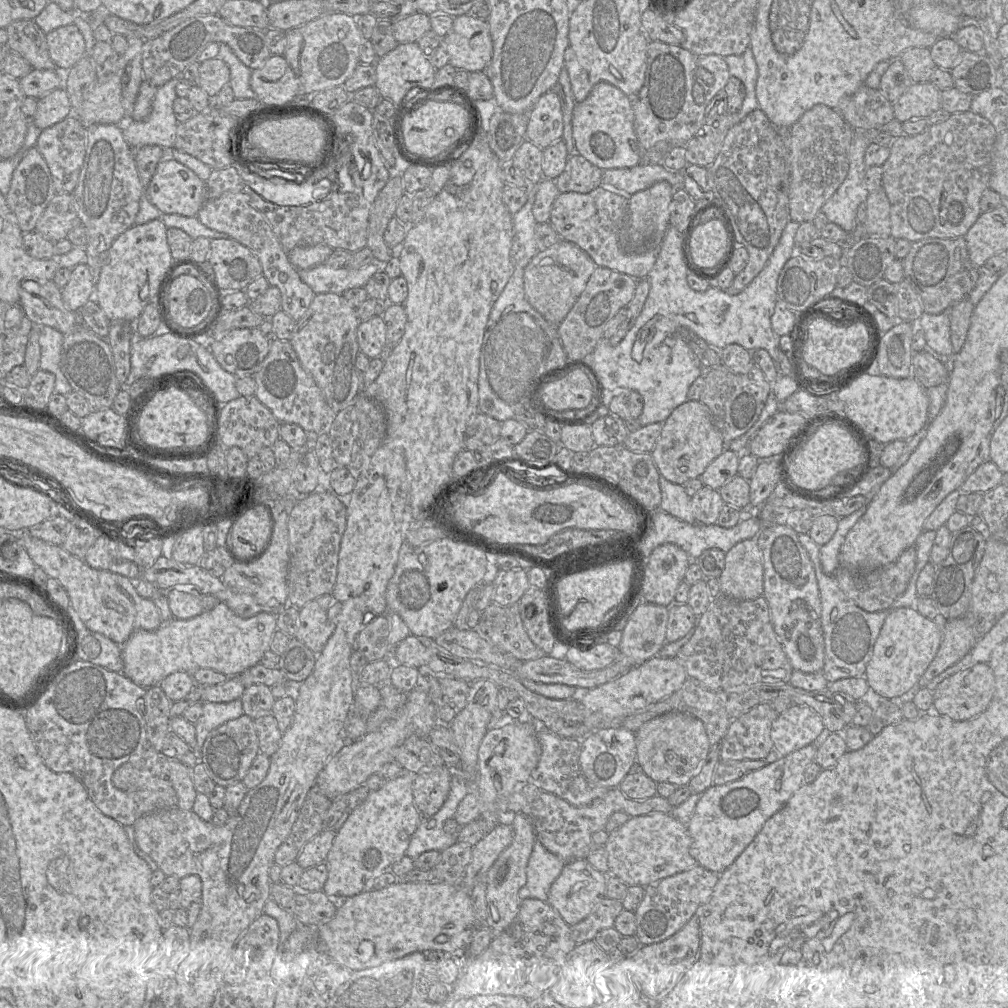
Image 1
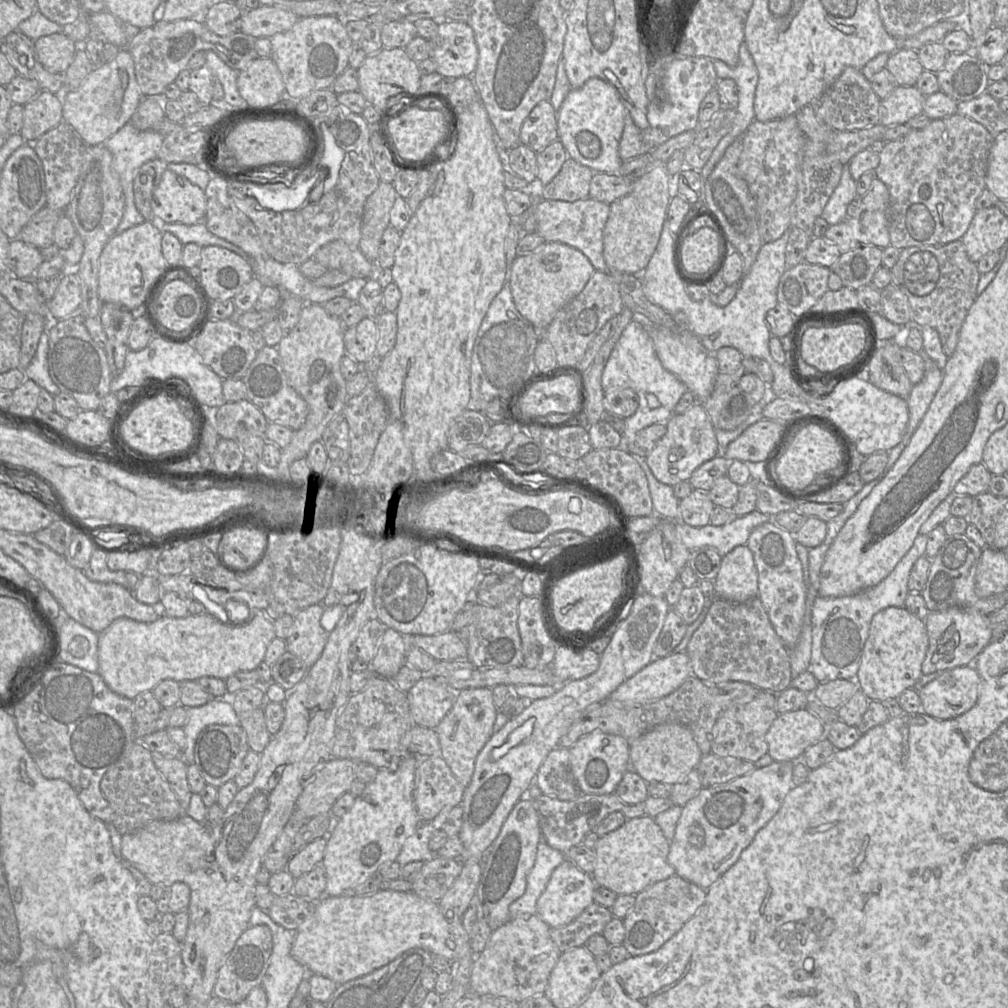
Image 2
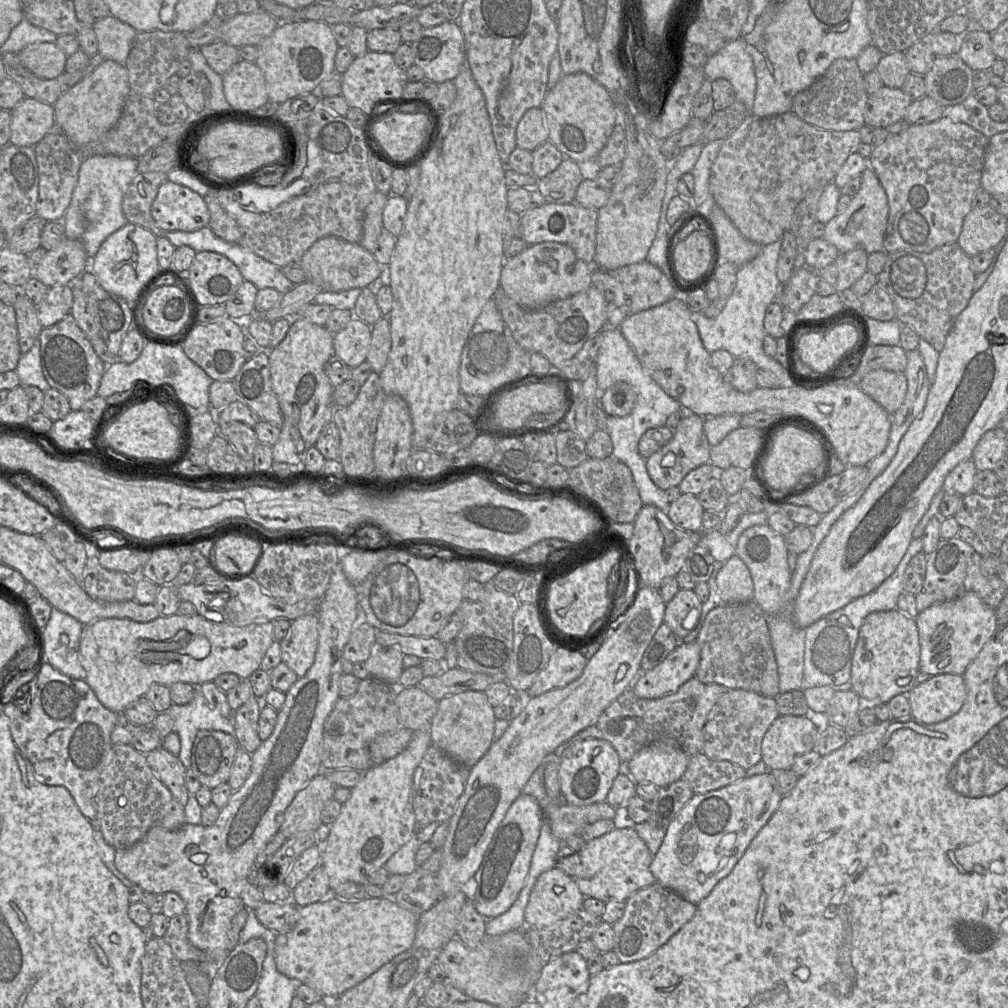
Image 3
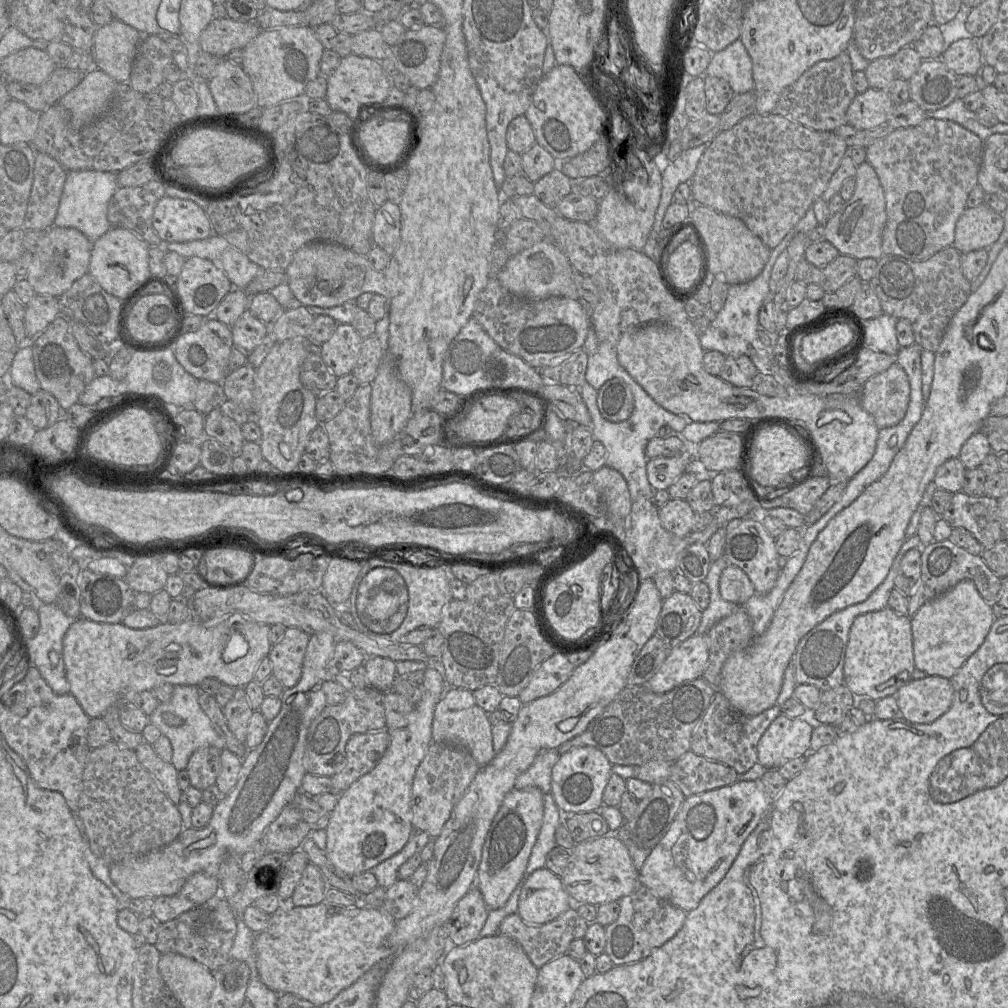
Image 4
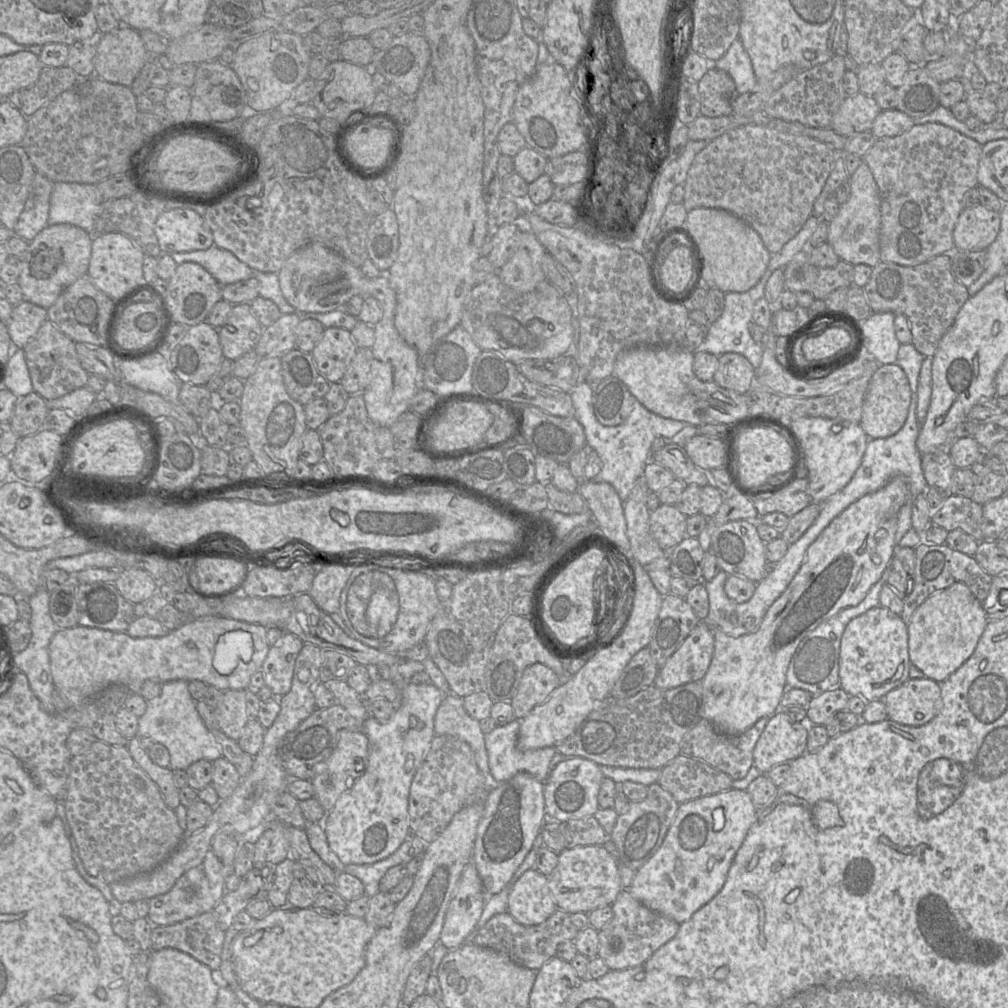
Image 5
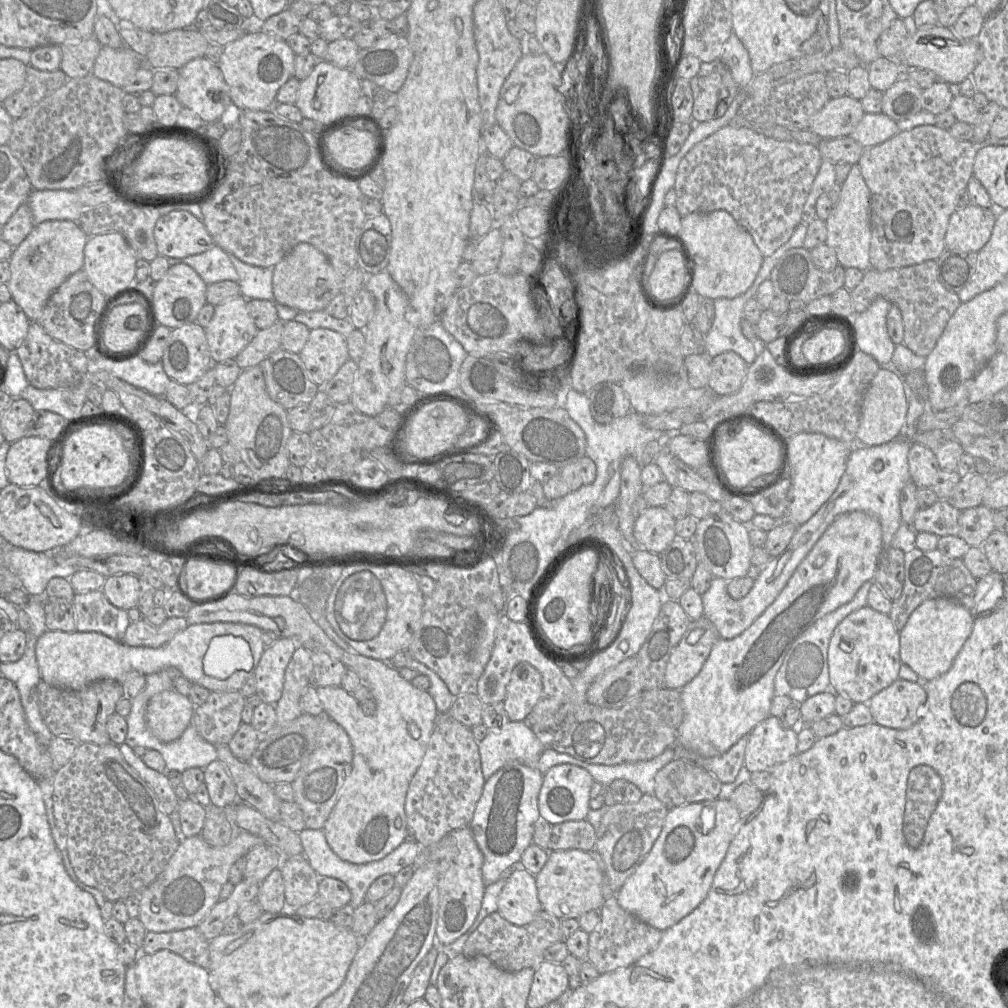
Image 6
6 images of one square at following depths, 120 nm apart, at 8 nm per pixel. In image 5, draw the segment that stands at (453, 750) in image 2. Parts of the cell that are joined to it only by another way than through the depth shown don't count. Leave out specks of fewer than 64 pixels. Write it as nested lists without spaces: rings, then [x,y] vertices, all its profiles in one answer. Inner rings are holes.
[[[446,694],[434,719],[435,735],[458,737],[471,747],[479,770],[489,775],[488,754],[485,747],[485,735],[481,731],[480,721],[466,712],[463,698]]]

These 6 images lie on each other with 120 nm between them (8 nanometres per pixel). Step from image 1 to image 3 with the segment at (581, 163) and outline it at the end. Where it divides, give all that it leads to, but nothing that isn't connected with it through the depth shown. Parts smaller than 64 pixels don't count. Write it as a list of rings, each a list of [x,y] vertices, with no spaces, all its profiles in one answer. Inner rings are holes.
[[[564,158],[553,172],[538,180],[538,191],[547,203],[569,204],[574,202],[577,188],[583,180],[578,164]]]

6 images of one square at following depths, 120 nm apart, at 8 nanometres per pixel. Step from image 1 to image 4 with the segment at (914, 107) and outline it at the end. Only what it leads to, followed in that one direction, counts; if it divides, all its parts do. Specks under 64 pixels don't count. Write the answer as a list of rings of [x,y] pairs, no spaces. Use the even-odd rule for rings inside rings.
[[[868,88],[864,93],[857,94],[850,104],[846,113],[847,124],[858,130],[869,130],[878,127],[887,122],[894,107],[895,105],[886,90]]]

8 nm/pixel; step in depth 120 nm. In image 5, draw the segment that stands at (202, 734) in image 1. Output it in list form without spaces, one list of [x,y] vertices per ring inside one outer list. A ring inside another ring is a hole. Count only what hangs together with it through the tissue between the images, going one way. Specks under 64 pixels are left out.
[[[174,680],[162,683],[161,694],[147,702],[146,712],[139,717],[136,737],[150,737],[163,744],[170,753],[170,769],[187,770],[196,761],[215,761],[222,756],[221,748],[202,720],[196,701],[188,690],[188,681]]]

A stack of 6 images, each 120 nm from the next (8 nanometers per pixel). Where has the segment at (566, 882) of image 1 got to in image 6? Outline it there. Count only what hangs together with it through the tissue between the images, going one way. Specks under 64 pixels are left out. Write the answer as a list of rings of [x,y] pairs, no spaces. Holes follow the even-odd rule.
[[[515,870],[499,894],[497,912],[508,922],[524,926],[542,910],[535,875]]]

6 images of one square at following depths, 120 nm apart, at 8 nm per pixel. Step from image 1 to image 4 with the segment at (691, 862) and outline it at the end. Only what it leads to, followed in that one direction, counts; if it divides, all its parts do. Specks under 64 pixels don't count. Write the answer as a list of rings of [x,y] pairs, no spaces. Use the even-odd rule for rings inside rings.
[[[604,835],[587,839],[576,843],[570,850],[569,864],[561,880],[575,905],[619,901],[642,885],[627,846],[616,837]]]

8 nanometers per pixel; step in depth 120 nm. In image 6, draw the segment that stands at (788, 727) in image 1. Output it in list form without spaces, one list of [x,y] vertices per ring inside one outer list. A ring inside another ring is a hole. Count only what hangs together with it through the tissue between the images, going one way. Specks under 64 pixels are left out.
[[[776,716],[767,717],[750,732],[744,767],[758,772],[791,759],[798,753],[797,729],[783,727]]]

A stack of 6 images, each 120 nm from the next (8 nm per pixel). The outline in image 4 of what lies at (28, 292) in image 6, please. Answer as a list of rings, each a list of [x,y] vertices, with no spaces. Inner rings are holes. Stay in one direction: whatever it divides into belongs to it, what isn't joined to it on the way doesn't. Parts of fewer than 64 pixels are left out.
[[[52,226],[46,230],[41,247],[33,253],[27,281],[36,294],[59,297],[84,274],[88,273],[92,243],[78,229]]]

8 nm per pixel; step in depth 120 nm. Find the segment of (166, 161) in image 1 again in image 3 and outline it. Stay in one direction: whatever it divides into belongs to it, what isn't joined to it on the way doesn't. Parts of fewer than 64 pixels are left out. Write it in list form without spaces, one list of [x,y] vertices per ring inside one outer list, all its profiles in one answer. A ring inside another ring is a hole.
[[[169,180],[159,187],[151,215],[164,231],[191,232],[208,226],[210,220],[208,207],[201,195]]]

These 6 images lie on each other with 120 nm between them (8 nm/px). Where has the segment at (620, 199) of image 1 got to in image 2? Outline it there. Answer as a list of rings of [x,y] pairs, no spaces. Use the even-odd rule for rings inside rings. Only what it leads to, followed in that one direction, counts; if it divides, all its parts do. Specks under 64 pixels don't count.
[[[590,197],[573,202],[562,200],[541,200],[536,206],[536,232],[546,242],[560,242],[581,251],[595,270],[607,275],[631,274],[610,269],[603,256],[603,230],[609,216],[610,204]]]

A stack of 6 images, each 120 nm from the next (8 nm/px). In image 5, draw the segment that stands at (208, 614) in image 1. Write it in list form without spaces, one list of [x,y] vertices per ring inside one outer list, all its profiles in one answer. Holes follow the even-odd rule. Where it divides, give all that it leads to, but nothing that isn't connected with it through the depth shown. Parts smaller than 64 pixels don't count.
[[[211,615],[191,617],[163,637],[134,638],[126,632],[81,625],[59,629],[50,642],[49,654],[56,689],[67,701],[78,705],[109,686],[123,686],[139,694],[147,680],[199,680],[223,692],[246,690],[269,649],[266,627]]]

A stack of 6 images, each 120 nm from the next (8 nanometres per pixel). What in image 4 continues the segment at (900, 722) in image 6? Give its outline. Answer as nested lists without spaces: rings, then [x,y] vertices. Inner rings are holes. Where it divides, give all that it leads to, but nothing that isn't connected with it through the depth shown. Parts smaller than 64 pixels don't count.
[[[927,675],[923,679],[910,680],[891,696],[896,698],[900,712],[905,719],[915,723],[932,723],[949,710],[953,694],[950,679],[938,675]]]

